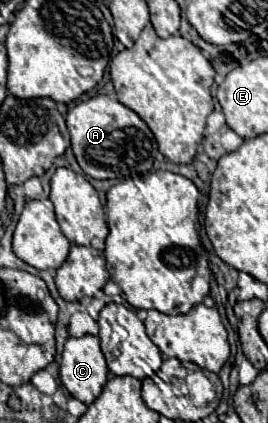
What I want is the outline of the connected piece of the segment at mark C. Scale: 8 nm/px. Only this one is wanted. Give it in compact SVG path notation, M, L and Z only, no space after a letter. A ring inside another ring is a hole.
M69 337L59 365L59 379L75 399L91 405L107 383L107 363L99 347L99 337Z

